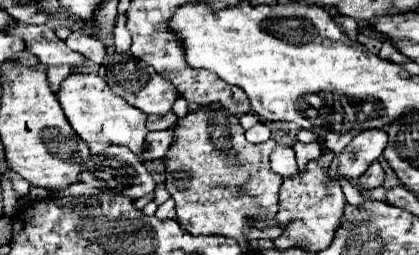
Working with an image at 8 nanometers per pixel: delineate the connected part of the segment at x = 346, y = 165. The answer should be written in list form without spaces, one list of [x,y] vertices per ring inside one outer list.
[[[364,130],[360,132],[340,154],[338,154],[338,178],[356,180],[376,162],[384,148],[388,136],[384,130]]]

